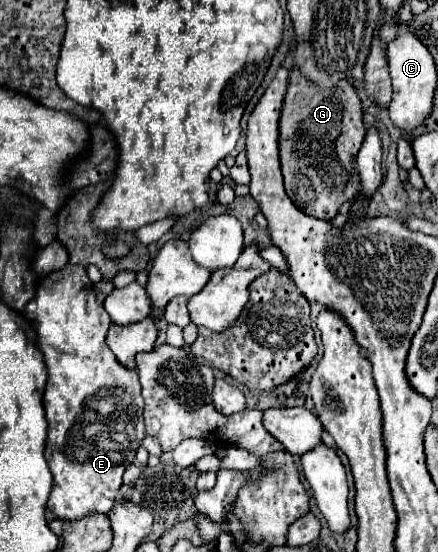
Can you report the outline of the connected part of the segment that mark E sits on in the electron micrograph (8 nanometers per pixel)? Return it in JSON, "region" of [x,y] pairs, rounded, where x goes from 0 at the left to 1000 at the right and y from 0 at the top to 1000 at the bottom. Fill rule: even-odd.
{"region":[[[148,482],[144,493],[121,493],[103,500],[112,511],[94,511],[84,522],[84,536],[62,551],[57,576],[80,587],[89,634],[103,641],[112,685],[98,717],[103,746],[107,746],[107,808],[103,833],[121,859],[121,891],[112,899],[107,920],[130,942],[176,942],[194,938],[194,931],[244,931],[258,920],[267,891],[276,884],[276,862],[285,848],[308,833],[308,819],[322,808],[331,790],[326,779],[326,721],[322,696],[308,670],[290,670],[272,663],[258,649],[249,627],[240,623],[240,605],[253,587],[235,554],[217,543],[217,529],[203,525],[208,511],[199,504],[194,486],[185,482]],[[226,732],[272,732],[272,783],[263,779],[263,764],[253,764],[253,750],[226,750],[217,736]]]}

